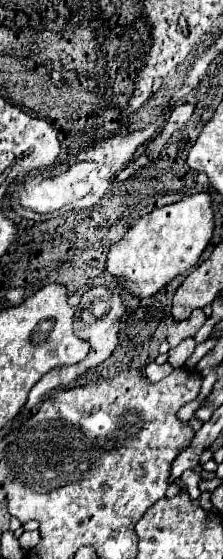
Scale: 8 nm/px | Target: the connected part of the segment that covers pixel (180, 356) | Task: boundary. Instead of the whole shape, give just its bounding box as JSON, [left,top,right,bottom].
[168,338,196,368]

